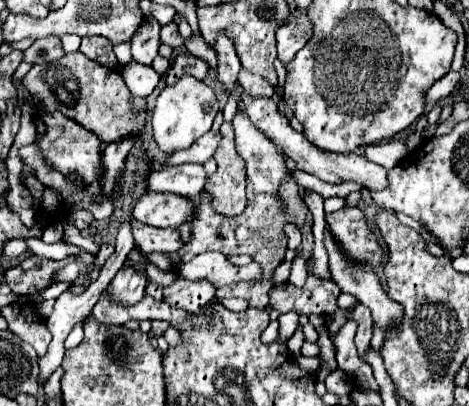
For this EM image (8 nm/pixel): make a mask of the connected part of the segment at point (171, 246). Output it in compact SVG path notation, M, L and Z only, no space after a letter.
M138 220L132 222L132 234L136 240L136 246L144 254L174 254L182 248L182 240L178 230L164 230L164 228L154 228L148 224L142 224Z

